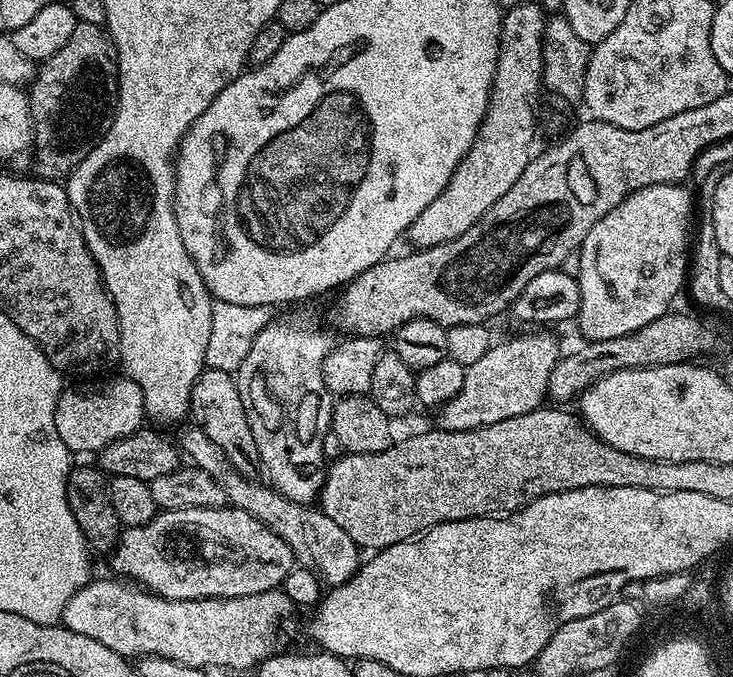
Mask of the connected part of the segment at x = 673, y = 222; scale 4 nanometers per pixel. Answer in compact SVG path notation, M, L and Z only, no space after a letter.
M655 184L654 186L646 186L637 192L632 192L621 204L614 206L612 214L606 220L602 220L594 230L590 230L592 234L586 234L586 238L583 239L579 246L580 272L577 276L581 304L576 317L576 325L578 324L581 334L584 336L583 339L591 342L605 341L606 338L629 336L634 330L641 329L642 326L649 325L650 322L654 322L659 317L667 315L672 306L670 304L681 288L683 290L688 276L688 244L686 248L686 238L688 236L688 224L692 222L692 217L687 207L690 206L693 199L689 199L687 196L684 196L683 192L679 192L679 186L680 184Z

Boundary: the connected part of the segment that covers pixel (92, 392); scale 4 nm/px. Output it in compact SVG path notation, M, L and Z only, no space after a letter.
M116 374L72 382L69 388L67 385L61 391L54 406L54 430L58 430L58 438L62 438L69 453L98 454L110 442L126 438L145 427L144 399L142 390L138 390L138 382L123 374L112 375Z

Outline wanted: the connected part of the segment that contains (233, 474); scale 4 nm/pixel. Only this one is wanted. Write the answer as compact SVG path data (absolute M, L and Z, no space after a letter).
M199 426L191 427L181 434L178 447L187 459L188 456L192 459L189 461L195 467L206 470L206 474L210 474L214 482L222 486L225 501L231 507L246 510L246 514L254 514L266 527L274 530L290 546L297 561L304 566L311 565L325 585L344 584L360 571L362 549L356 545L354 538L350 538L350 534L346 534L346 530L342 530L342 526L337 526L333 520L326 518L319 506L294 502L267 483L259 484L259 479L242 475L234 470L234 466L228 461L226 454L222 454L222 448L216 442L206 438Z

